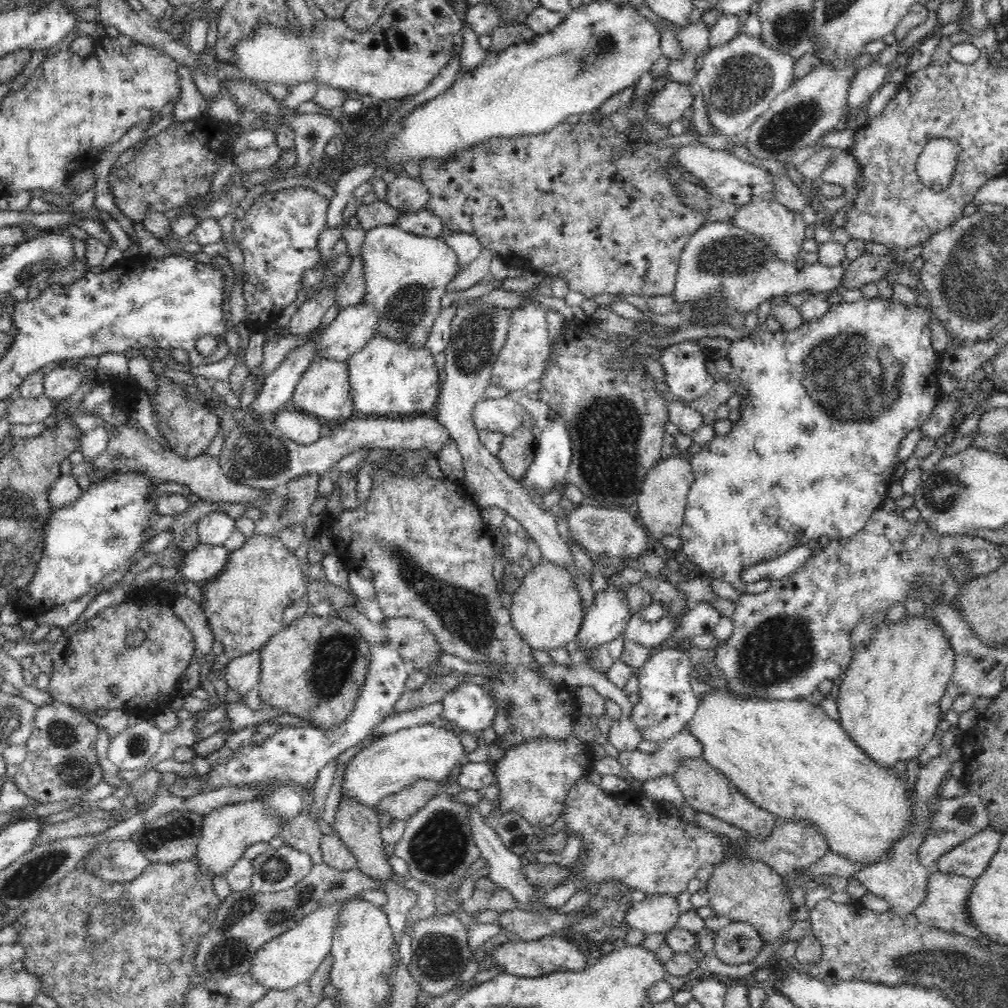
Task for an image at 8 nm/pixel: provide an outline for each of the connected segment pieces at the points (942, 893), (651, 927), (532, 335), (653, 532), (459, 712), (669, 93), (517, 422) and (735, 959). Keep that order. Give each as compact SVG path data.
M940 871L932 872L928 877L926 898L914 910L913 915L920 922L924 922L930 927L944 931L954 931L954 933L981 941L983 935L972 925L965 905L973 882L974 878L966 878L956 874L944 874Z
M656 894L634 902L627 910L624 920L628 929L649 934L665 934L677 927L679 921L676 896Z
M534 299L532 303L513 310L508 336L495 362L489 384L517 394L530 382L541 379L550 352L547 312L547 308Z
M679 456L658 461L645 476L637 498L638 516L649 538L660 540L662 536L677 536L682 526L687 507L687 496L695 476L689 458Z
M474 680L448 692L442 700L442 705L443 717L455 722L470 734L480 733L485 728L492 727L498 712L487 690Z
M668 81L663 89L660 89L650 100L645 108L647 117L656 124L669 124L674 120L682 118L683 112L692 106L694 93L690 85L680 84L679 82Z
M515 396L484 398L476 402L472 410L472 419L477 431L487 430L505 436L520 428L528 418L531 418L531 414Z
M732 921L714 936L713 952L724 964L757 963L761 960L764 942L751 924Z

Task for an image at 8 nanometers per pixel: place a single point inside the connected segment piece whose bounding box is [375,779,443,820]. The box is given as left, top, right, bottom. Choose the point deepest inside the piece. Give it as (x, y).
(400, 806)

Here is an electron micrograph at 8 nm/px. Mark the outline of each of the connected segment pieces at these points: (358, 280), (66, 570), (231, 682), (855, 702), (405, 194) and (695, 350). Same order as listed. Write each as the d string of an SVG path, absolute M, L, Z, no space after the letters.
M354 257L348 272L343 276L341 284L335 292L335 302L338 303L340 311L347 307L357 306L362 302L365 293L365 280L363 277L362 257Z
M140 471L114 473L98 483L92 483L88 490L73 503L54 509L49 514L44 529L44 550L38 560L36 572L24 588L16 589L9 594L8 603L13 605L21 615L35 616L66 602L80 600L112 572L122 568L148 542L144 532L150 526L148 520L150 514L156 511L156 502L159 498L156 493L152 493L152 485L150 485L152 483L150 475Z
M260 650L251 652L241 658L232 660L227 665L224 679L230 690L240 694L239 702L246 703L248 694L257 687L260 681L262 669Z
M907 617L898 624L888 624L886 619L872 635L869 644L854 650L848 672L842 676L837 707L842 729L875 762L884 768L893 768L898 760L916 759L924 747L939 732L940 700L954 672L954 650L937 621L923 617Z
M399 172L397 178L387 186L388 203L402 215L425 210L431 200L429 191L420 179L412 180L402 172Z
M693 341L675 343L662 350L659 362L665 370L669 391L683 402L704 396L715 381L706 369L708 356Z

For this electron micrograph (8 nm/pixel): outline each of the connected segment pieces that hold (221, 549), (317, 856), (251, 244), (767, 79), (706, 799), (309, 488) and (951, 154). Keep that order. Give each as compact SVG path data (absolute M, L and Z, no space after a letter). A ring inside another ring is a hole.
M200 541L192 550L185 551L178 572L201 585L208 579L213 579L225 567L229 552L223 544L214 546Z
M304 812L284 823L280 835L288 847L310 855L312 862L318 864L323 861L321 838L325 832L322 822L314 820L308 812Z
M296 188L286 189L283 192L268 192L258 197L254 205L250 207L246 218L235 221L234 238L240 243L239 246L244 253L243 271L243 294L246 299L247 318L252 328L260 332L266 332L270 324L276 322L282 311L296 301L298 290L302 289L300 277L305 270L314 268L321 262L322 256L318 250L320 234L325 230L327 213L330 200L314 189Z
M740 32L725 45L708 49L699 59L694 82L700 85L704 102L707 102L707 119L717 134L741 136L748 127L770 106L781 92L784 92L796 79L794 78L794 59L789 52L778 52L766 46L761 38L750 37Z
M701 756L695 759L684 760L678 770L674 772L675 783L682 791L685 802L694 810L706 812L724 822L745 830L747 834L758 839L765 839L775 827L776 816L758 805L754 805L734 782L731 782L722 771L706 762Z
M306 474L289 482L284 488L287 493L287 503L281 510L278 525L286 527L294 526L294 524L303 525L303 522L308 520L311 516L310 507L317 497L320 478L320 474Z
M947 138L927 142L917 160L916 171L930 191L942 192L954 182L960 145Z

